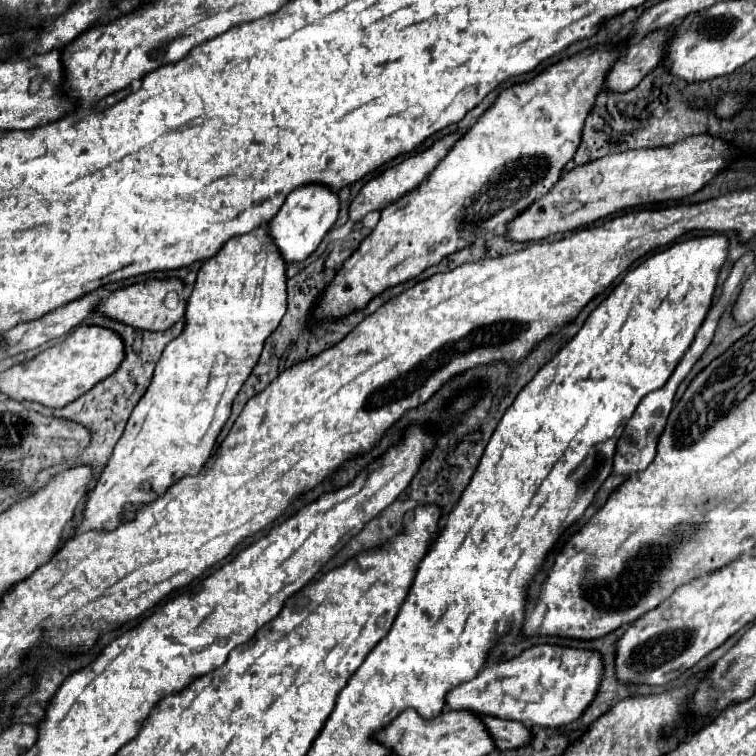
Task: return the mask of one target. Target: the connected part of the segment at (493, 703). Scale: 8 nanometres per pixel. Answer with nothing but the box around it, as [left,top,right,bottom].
[445,644,603,750]

